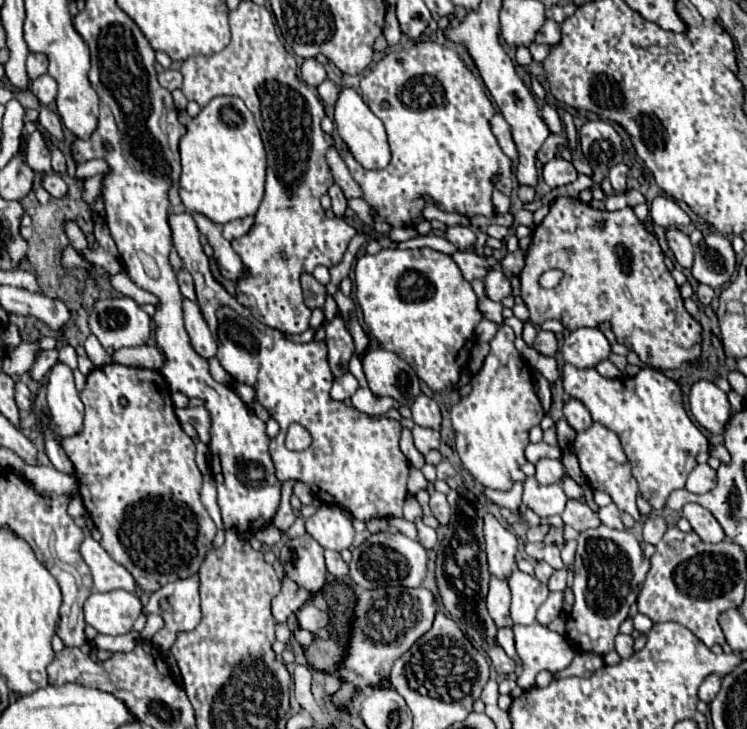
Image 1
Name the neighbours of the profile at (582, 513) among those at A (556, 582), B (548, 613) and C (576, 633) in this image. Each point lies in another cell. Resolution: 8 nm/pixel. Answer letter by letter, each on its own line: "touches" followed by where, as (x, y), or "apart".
A: apart
B: apart
C: touches (590, 528)

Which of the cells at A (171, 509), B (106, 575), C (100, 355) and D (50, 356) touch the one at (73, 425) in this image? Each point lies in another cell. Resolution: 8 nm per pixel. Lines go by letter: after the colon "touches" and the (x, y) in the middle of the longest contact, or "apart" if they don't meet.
A: touches (83, 419)
B: apart
C: apart
D: touches (49, 371)

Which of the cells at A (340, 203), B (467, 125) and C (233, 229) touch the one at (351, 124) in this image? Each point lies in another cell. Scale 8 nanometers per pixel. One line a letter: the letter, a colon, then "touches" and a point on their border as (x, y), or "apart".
A: apart
B: touches (384, 131)
C: apart

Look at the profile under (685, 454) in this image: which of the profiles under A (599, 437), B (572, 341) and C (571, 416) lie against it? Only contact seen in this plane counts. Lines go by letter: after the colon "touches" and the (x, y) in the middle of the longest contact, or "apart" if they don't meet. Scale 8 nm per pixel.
A: touches (622, 449)
B: touches (579, 367)
C: touches (584, 405)

